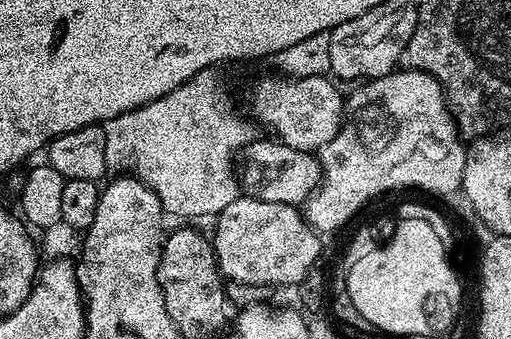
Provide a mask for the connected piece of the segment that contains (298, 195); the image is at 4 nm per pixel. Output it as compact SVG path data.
M275 138L267 139L252 139L239 157L238 179L241 189L262 202L303 205L320 185L319 159L311 152L294 150L294 146L286 146Z

